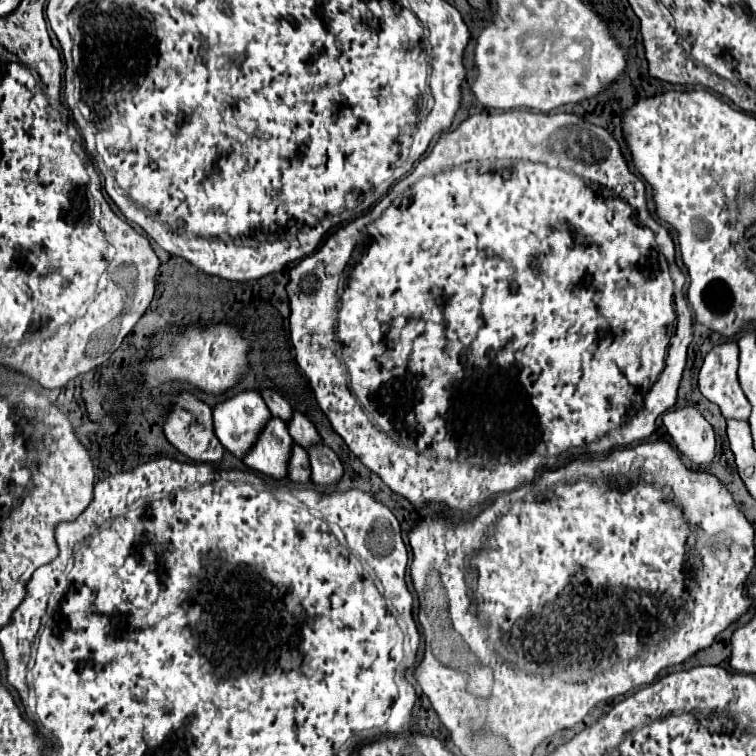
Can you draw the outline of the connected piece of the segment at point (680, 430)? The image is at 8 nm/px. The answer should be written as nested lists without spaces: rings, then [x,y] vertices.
[[[694,407],[674,409],[664,415],[664,427],[676,449],[698,469],[706,469],[716,457],[716,435],[712,425]]]

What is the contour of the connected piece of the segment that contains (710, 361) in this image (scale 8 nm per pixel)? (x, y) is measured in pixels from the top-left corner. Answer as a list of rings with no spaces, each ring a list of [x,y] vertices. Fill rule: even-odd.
[[[726,341],[704,357],[704,365],[700,369],[700,393],[716,403],[722,415],[734,419],[748,419],[750,403],[740,389],[738,383],[738,345],[736,341]]]

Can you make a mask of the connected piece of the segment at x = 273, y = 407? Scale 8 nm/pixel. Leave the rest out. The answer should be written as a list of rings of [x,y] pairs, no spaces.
[[[260,389],[260,395],[262,395],[262,399],[266,401],[266,405],[268,405],[268,409],[270,409],[270,413],[272,413],[274,417],[280,417],[282,421],[290,419],[292,407],[288,405],[288,401],[286,401],[282,395],[278,395],[278,393],[272,391],[272,389]]]

